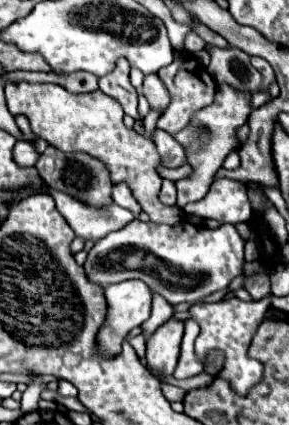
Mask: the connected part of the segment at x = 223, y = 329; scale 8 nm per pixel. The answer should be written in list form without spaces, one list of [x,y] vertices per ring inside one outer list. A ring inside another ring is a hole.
[[[270,293],[260,301],[251,302],[231,297],[231,299],[221,299],[221,301],[215,301],[215,303],[199,301],[193,307],[189,307],[191,319],[197,321],[199,327],[201,327],[201,333],[195,341],[197,357],[201,359],[201,363],[207,363],[207,353],[209,351],[223,351],[225,361],[223,361],[223,367],[217,373],[217,377],[225,379],[231,385],[231,389],[241,397],[247,397],[249,391],[255,385],[259,385],[261,379],[263,379],[263,363],[249,357],[249,345],[251,345],[263,317],[265,317],[266,311],[270,308],[272,297],[273,294]]]

